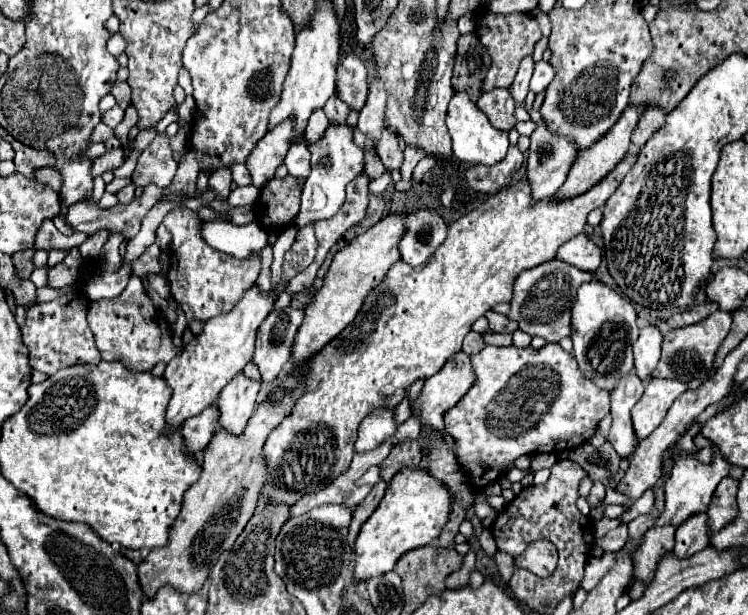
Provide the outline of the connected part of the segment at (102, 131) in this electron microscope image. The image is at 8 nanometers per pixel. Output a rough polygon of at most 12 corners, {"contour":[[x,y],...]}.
{"contour":[[103,125],[95,127],[91,143],[103,143],[113,137],[113,129]]}

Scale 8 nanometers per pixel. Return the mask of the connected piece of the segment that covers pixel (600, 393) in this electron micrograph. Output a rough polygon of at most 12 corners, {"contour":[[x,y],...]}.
{"contour":[[559,343],[487,345],[445,415],[475,489],[575,449],[609,393]]}

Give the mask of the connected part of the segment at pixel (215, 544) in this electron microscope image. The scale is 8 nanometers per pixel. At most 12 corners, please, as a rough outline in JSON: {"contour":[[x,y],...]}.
{"contour":[[303,389],[213,435],[167,545],[137,565],[145,597],[199,593],[251,519],[265,439]]}

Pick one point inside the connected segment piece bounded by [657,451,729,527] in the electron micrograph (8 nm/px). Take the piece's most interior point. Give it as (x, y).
(688, 491)

